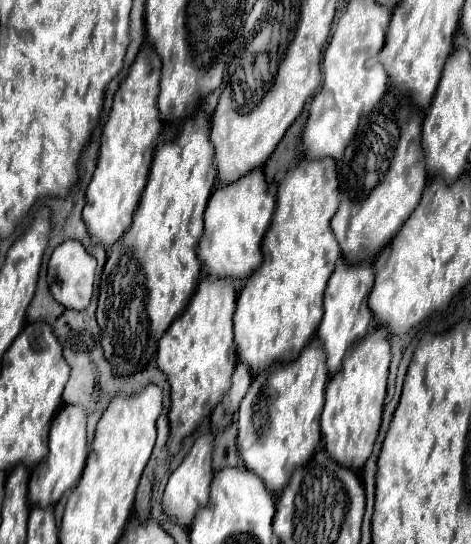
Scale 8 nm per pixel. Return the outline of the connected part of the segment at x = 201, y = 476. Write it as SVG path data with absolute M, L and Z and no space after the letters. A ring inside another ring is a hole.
M211 431L197 437L193 447L185 455L185 459L181 461L181 465L169 477L169 483L167 483L165 493L163 493L163 509L179 525L189 527L193 517L195 517L195 511L199 507L205 507L207 501L209 501L209 485L211 485L211 479L213 479L213 469L211 469L213 441L215 441L215 435Z

